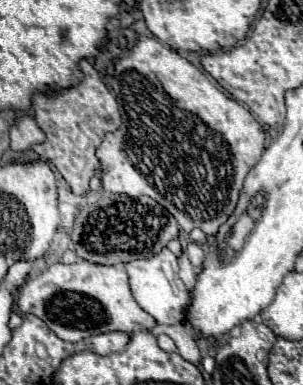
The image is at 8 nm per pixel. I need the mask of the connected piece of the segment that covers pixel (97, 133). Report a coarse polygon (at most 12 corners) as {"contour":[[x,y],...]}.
{"contour":[[88,60],[80,86],[36,94],[32,150],[88,194],[96,148],[122,124]]}

